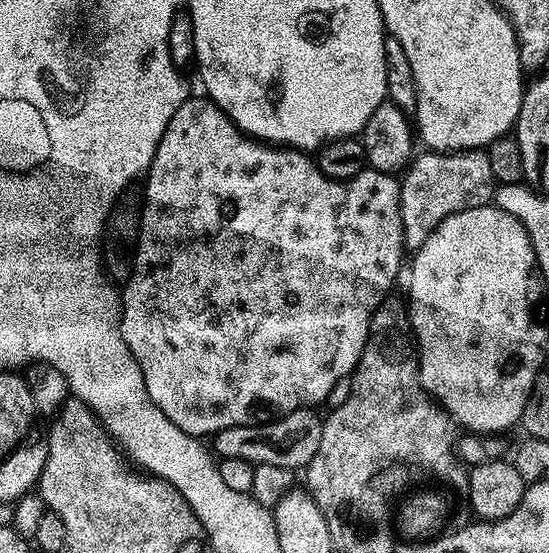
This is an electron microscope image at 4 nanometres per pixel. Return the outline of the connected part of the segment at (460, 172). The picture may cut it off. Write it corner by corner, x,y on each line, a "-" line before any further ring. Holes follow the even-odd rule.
424,150
409,163
400,180
400,213
404,243
415,250
430,238
433,230
450,214
493,203
497,187
490,170
490,158
484,150
433,152
-
420,156
420,157
419,157
-
405,175
405,176
404,176

